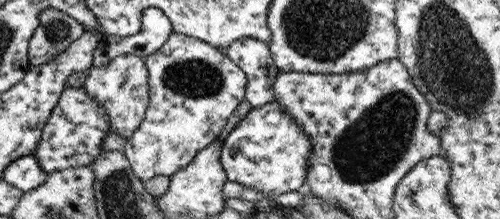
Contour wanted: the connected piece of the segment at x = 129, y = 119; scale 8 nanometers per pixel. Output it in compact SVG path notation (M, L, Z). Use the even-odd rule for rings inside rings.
M122 54L107 64L91 66L86 72L83 89L108 113L110 132L122 135L124 139L132 137L149 106L149 75L143 58Z

